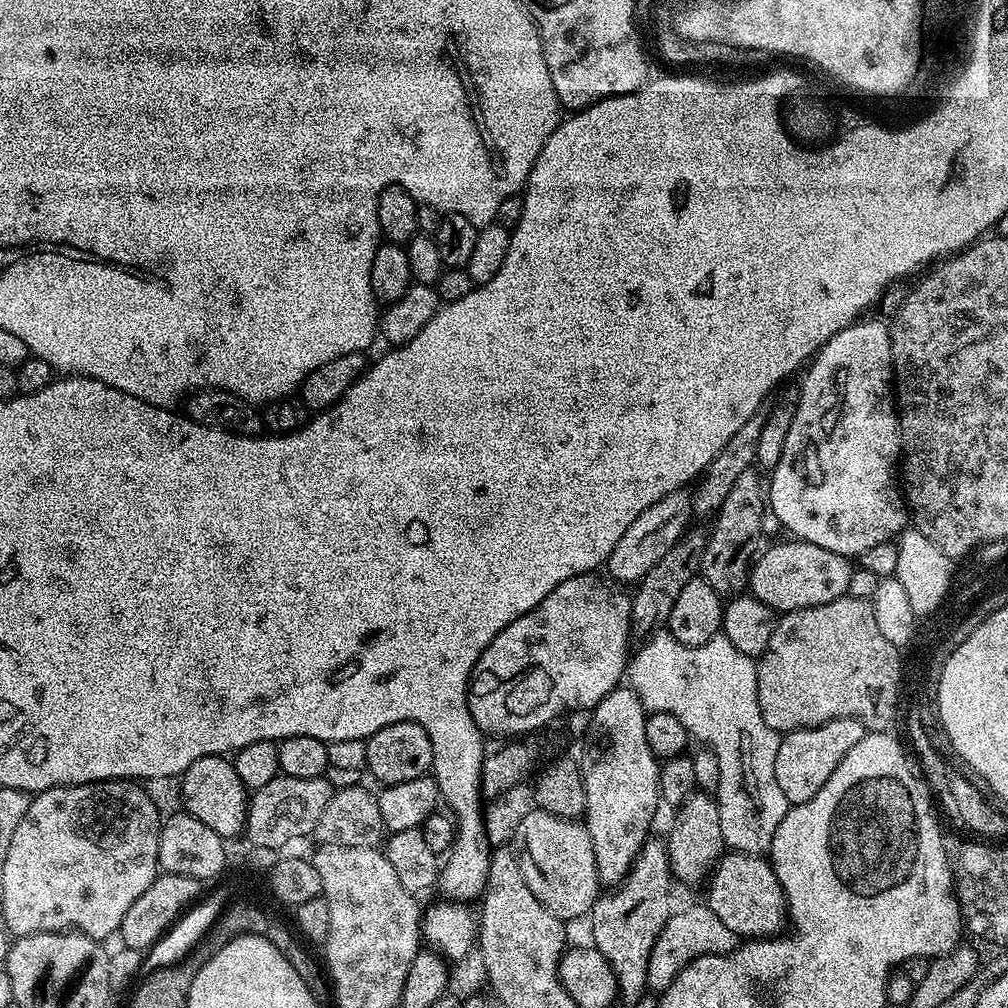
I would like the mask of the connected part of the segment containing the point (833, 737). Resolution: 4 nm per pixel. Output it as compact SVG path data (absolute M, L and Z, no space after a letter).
M854 716L850 718L834 718L825 724L819 724L813 728L799 728L793 732L785 732L780 736L778 746L778 758L774 758L774 778L778 778L778 787L782 789L782 794L786 794L789 805L810 802L822 786L826 786L826 778L838 770L838 762L850 754L850 749L866 735L866 729L862 722L858 722Z

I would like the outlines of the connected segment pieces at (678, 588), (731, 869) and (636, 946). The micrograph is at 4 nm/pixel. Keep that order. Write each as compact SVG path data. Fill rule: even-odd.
M693 527L690 534L685 534L672 546L644 578L635 585L636 593L631 593L632 602L632 626L630 629L633 637L647 638L656 635L667 625L670 618L670 610L674 610L674 602L678 594L682 594L682 586L686 582L697 579L702 566L702 554L708 545L705 529Z
M725 851L716 862L716 867L710 873L707 881L708 897L706 903L714 914L729 930L734 930L737 938L771 938L781 931L786 924L788 903L784 901L784 891L776 877L776 871L763 855L751 856L745 852Z
M649 838L640 847L628 876L611 890L605 891L592 907L590 940L613 968L621 1001L635 1002L645 995L650 950L654 950L654 942L658 934L662 934L662 926L666 926L674 911L672 884L674 877L668 861L668 845L663 839Z

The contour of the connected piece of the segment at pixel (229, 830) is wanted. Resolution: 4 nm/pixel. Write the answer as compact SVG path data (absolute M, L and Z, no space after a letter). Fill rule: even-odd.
M207 756L198 758L194 766L185 770L184 775L179 777L180 800L183 811L188 812L198 822L203 822L214 830L214 834L225 838L231 838L245 831L248 823L249 789L238 778L231 759L224 756Z

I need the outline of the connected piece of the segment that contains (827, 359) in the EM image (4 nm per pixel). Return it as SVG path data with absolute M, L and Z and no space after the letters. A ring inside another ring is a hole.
M861 319L859 322L844 328L834 338L830 338L812 357L803 373L804 384L799 385L800 401L796 403L794 422L790 422L790 434L786 434L786 446L782 446L782 458L778 458L778 466L771 469L772 485L766 488L766 500L780 523L781 529L789 528L791 535L798 540L805 540L814 546L822 546L822 550L834 550L834 554L842 554L849 558L859 558L870 546L878 546L878 542L886 542L899 537L905 531L910 520L910 512L898 483L898 461L900 454L900 422L898 409L894 403L894 377L892 374L892 355L890 354L889 325L880 320Z

